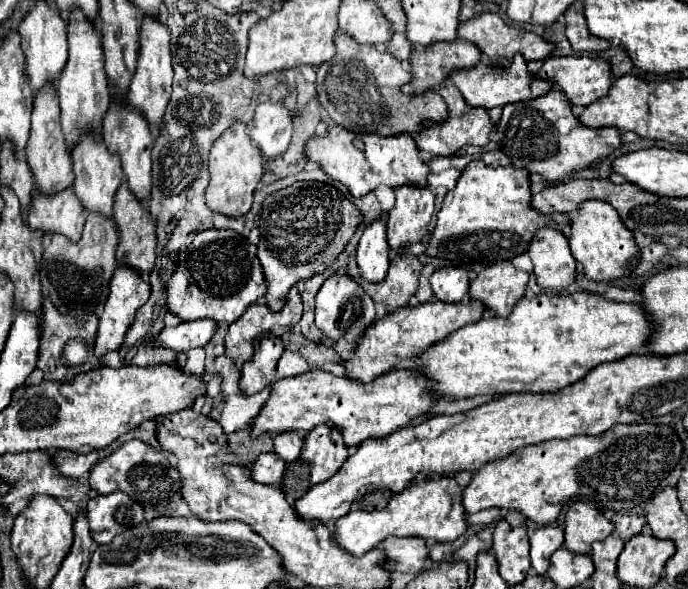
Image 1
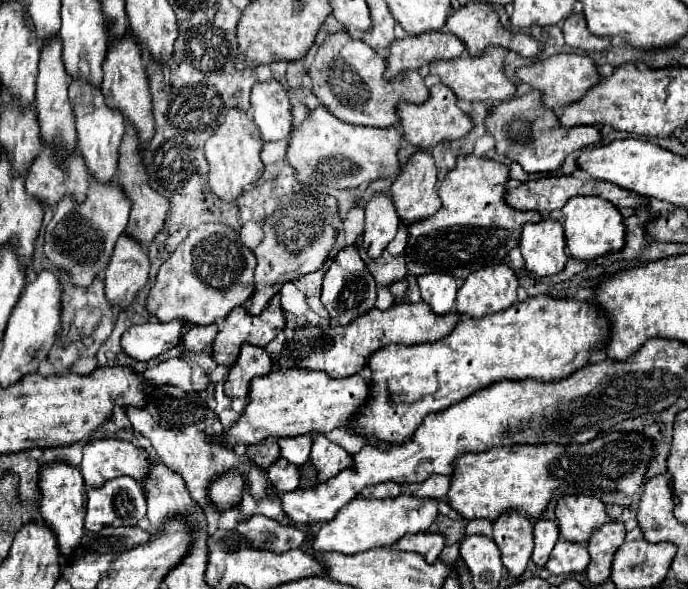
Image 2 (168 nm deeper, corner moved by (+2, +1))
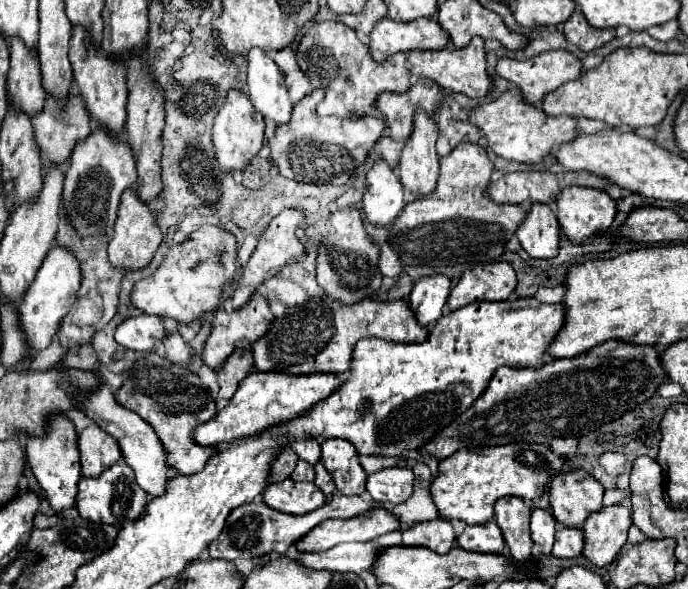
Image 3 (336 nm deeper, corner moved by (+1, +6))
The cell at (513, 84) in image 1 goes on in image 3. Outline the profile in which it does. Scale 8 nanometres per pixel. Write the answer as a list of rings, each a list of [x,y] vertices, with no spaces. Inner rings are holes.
[[[473,37],[471,43],[463,49],[409,51],[407,61],[411,63],[411,75],[427,77],[447,91],[463,93],[467,97],[485,97],[491,89],[491,77],[485,71],[485,49],[483,49],[483,39],[481,37]]]

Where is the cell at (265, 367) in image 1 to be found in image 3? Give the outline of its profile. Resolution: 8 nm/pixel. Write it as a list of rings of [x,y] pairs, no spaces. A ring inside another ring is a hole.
[[[233,351],[219,371],[219,399],[231,399],[239,381],[251,371],[251,351]]]

